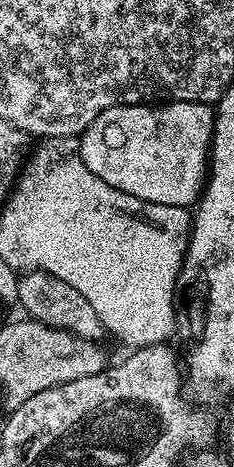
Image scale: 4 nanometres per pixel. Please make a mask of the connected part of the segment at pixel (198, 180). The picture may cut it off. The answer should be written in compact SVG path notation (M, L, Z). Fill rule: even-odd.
M172 100L106 108L78 140L84 166L108 186L160 206L197 205L208 179L216 112L211 105Z

